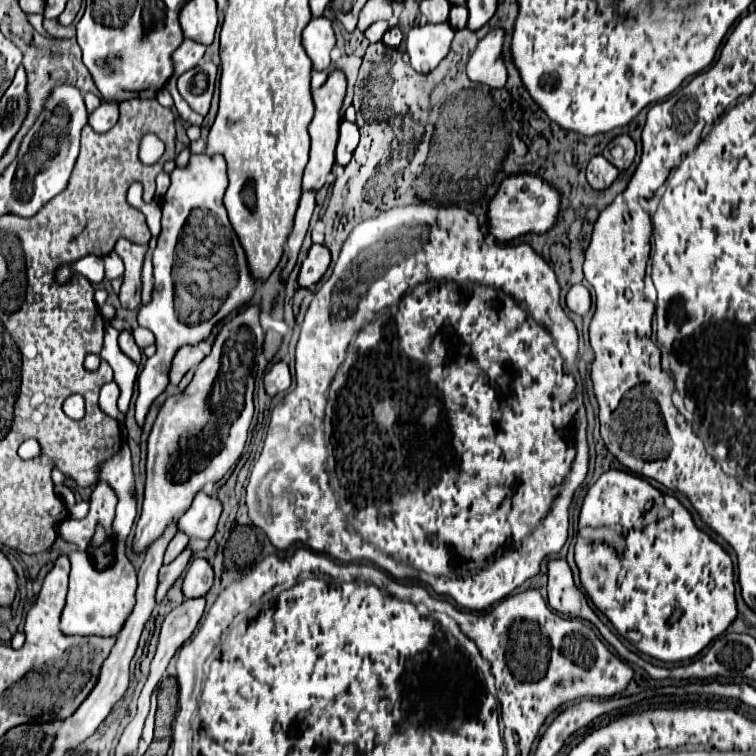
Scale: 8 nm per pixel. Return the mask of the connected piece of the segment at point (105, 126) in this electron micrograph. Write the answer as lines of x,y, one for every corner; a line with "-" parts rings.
106,101
88,117
88,123
96,133
106,133
116,125
116,121
118,121
118,105

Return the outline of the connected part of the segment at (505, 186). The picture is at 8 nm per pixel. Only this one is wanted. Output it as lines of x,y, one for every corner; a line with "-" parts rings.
520,173
512,175
502,181
496,197
490,201
488,207
488,221
490,221
490,233
498,242
508,243
514,237
526,235
526,233
546,233
556,223
560,197
554,187
550,187
540,177

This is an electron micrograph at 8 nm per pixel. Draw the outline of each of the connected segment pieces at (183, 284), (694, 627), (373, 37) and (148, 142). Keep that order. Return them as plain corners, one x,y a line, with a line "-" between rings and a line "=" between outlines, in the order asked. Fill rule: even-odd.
192,155
188,167
176,167
170,173
170,179
172,185
162,199
162,231
154,249
154,293
152,301
142,305
138,311
140,327
150,329
156,337
156,353
144,363
144,369
138,375
140,395
136,399
136,423
140,427
144,427
152,401
170,383
168,373
174,353
182,345
198,345
204,341
218,321
236,311
240,305
248,303
256,291
256,279
248,269
246,253
242,251
238,235
232,231
226,207
222,203
228,187
224,157
-
170,265
174,265
174,277
170,277
-
202,307
206,311
204,317
200,313
=
610,469
606,471
586,493
582,509
580,509
580,521
578,521
578,539
576,539
576,565
580,569
580,581
582,587
586,589
590,601
610,619
610,623
614,625
614,629
628,639
640,653
650,655
658,661
664,663
680,663
680,661
690,661
694,659
704,647
710,645
710,641
714,641
718,635
722,635
738,617
738,607
736,607
736,597
734,597
734,563
732,557
726,553
726,549
722,545
718,545
706,531
698,529
694,523
692,513
672,495
666,495
662,491
658,491
656,487
652,487
646,479
622,471
622,469
=
378,21
378,23
374,23
374,25
370,25
368,29
366,29
366,39
370,41
370,43
376,43
376,41
380,41
382,39
382,35
386,33
386,29
390,27
390,23
388,21
=
146,135
142,139
142,143
140,143
140,159
144,163
150,163
150,165
158,163
162,153
164,153
164,143
156,135

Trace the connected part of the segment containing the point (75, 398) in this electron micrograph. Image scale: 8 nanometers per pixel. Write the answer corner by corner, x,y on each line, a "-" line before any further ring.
74,394
64,401
66,415
74,420
80,420
85,415
85,402
82,395

